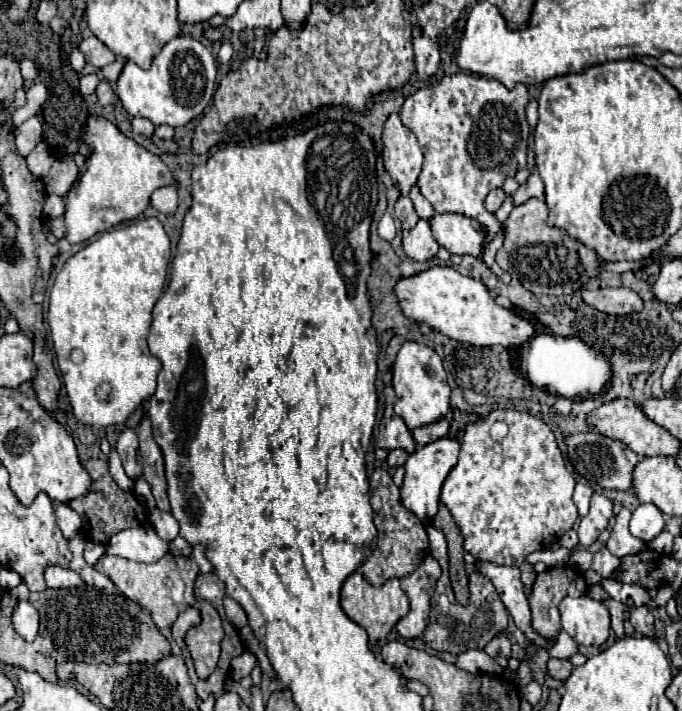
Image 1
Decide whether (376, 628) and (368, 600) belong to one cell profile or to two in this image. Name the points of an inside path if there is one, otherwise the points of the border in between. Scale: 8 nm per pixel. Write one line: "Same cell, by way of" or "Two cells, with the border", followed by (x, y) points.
Same cell, by way of (370, 614)

